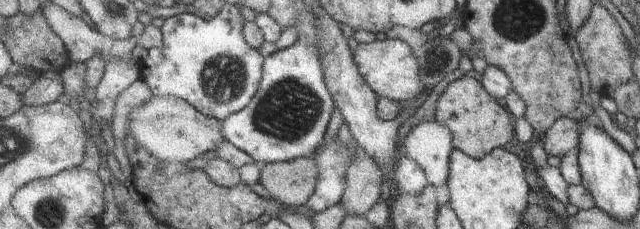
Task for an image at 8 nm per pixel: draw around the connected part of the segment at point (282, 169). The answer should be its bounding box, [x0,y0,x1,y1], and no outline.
[259,157,318,207]

